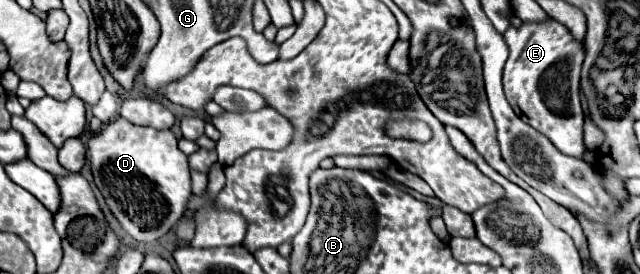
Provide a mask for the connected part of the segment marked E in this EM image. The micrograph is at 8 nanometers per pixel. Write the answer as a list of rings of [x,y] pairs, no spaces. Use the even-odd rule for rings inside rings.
[[[546,18],[544,22],[522,22],[520,28],[510,26],[504,32],[504,40],[510,48],[510,56],[504,66],[504,92],[510,106],[516,114],[524,116],[532,128],[542,132],[562,154],[580,158],[586,150],[582,142],[584,112],[580,106],[580,68],[586,56],[584,44],[576,44],[576,38],[568,34],[568,28],[564,28],[552,18]]]

